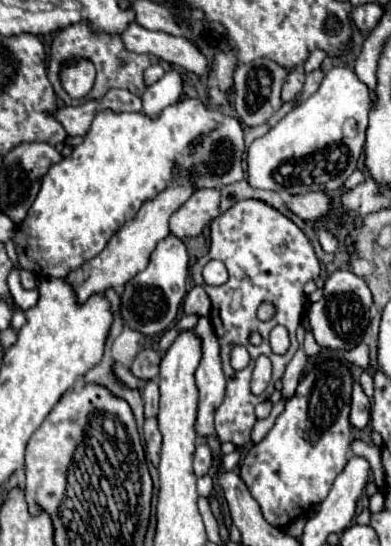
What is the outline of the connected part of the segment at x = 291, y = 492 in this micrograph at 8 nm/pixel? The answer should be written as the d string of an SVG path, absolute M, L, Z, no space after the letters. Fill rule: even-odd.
M323 360L309 370L299 386L295 396L287 402L285 412L275 420L275 426L269 430L269 434L259 442L253 444L247 452L245 460L241 462L239 474L249 488L251 496L259 502L263 518L279 528L285 530L293 520L303 516L311 506L321 504L323 498L329 494L335 476L345 468L349 460L349 444L353 440L353 430L349 424L349 404L351 404L351 372L345 364L339 360Z

